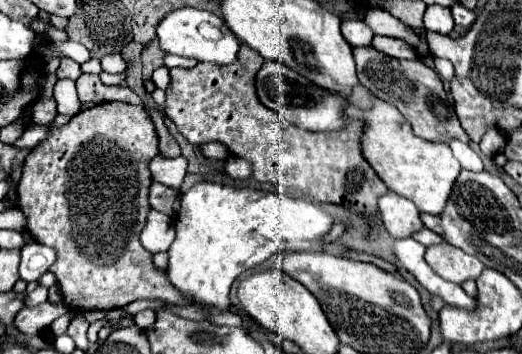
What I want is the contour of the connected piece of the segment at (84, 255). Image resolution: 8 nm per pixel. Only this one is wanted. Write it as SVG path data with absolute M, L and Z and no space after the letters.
M119 101L103 103L79 111L67 125L53 127L33 151L29 151L17 185L17 209L27 217L31 237L55 249L57 259L49 267L63 293L69 309L95 311L117 309L137 299L163 299L171 305L181 305L181 293L165 281L165 273L155 269L151 253L139 243L139 233L145 227L149 205L149 161L159 153L157 133L147 111L141 105Z

